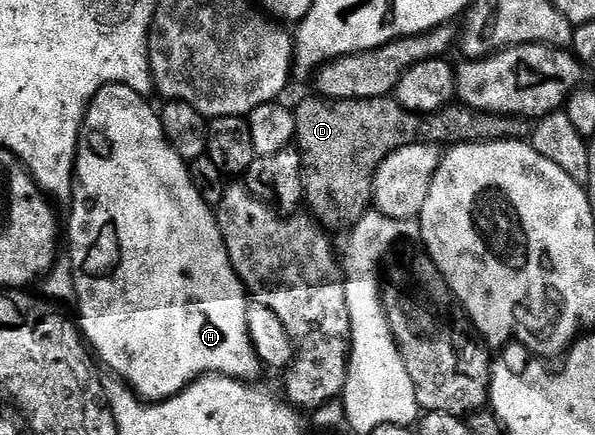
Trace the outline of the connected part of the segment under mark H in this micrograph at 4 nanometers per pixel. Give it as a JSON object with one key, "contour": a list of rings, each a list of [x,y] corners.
{"contour":[[[105,85],[97,95],[90,101],[86,107],[86,117],[82,121],[82,133],[78,137],[78,158],[74,160],[74,192],[68,202],[68,208],[70,208],[70,258],[68,258],[68,264],[74,274],[74,297],[76,302],[78,301],[78,313],[82,316],[80,320],[80,332],[88,342],[89,348],[93,350],[95,354],[98,353],[102,356],[102,361],[106,365],[110,365],[110,369],[117,375],[125,384],[129,385],[135,393],[138,394],[141,400],[147,403],[153,403],[155,401],[166,401],[170,397],[174,397],[178,393],[182,392],[191,385],[193,381],[198,380],[199,377],[207,375],[221,375],[223,377],[235,377],[238,381],[245,381],[247,383],[257,382],[258,367],[260,368],[260,360],[258,354],[255,352],[255,347],[250,337],[249,327],[249,315],[251,302],[248,300],[248,294],[245,287],[242,286],[242,280],[236,275],[236,271],[232,267],[232,263],[228,259],[228,251],[226,250],[226,244],[222,238],[222,232],[218,226],[218,219],[213,208],[210,209],[206,206],[206,201],[202,198],[200,190],[194,186],[194,181],[190,178],[191,166],[180,155],[176,155],[176,151],[172,146],[166,142],[166,136],[164,135],[164,127],[162,126],[162,119],[157,108],[153,109],[150,106],[151,102],[147,98],[141,97],[136,91],[132,91],[127,85]]]}

